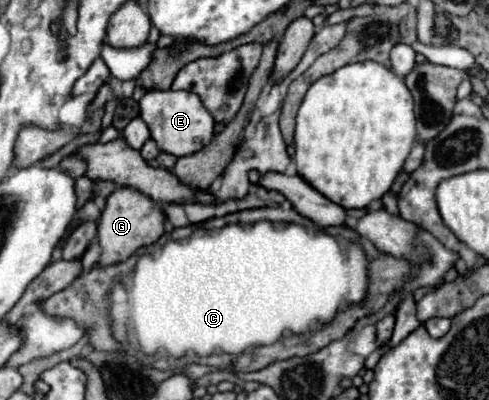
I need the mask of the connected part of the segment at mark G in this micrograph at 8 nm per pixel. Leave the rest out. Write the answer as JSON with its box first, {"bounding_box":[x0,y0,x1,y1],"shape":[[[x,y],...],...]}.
{"bounding_box":[97,187,165,265],"shape":[[[117,187],[107,197],[105,209],[101,213],[101,219],[97,223],[97,243],[99,243],[99,259],[97,265],[115,265],[125,259],[129,259],[137,249],[145,245],[153,245],[161,235],[159,235],[159,219],[161,219],[161,235],[165,231],[165,215],[161,207],[145,197],[143,193],[131,189],[131,187]]]}

